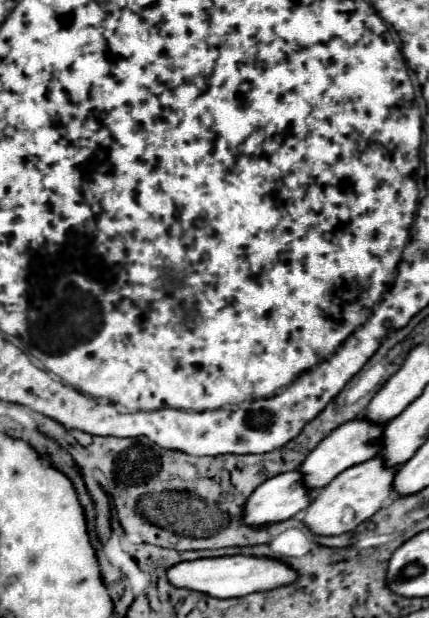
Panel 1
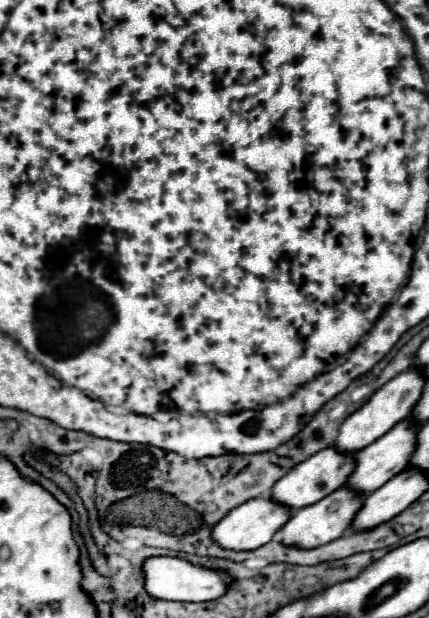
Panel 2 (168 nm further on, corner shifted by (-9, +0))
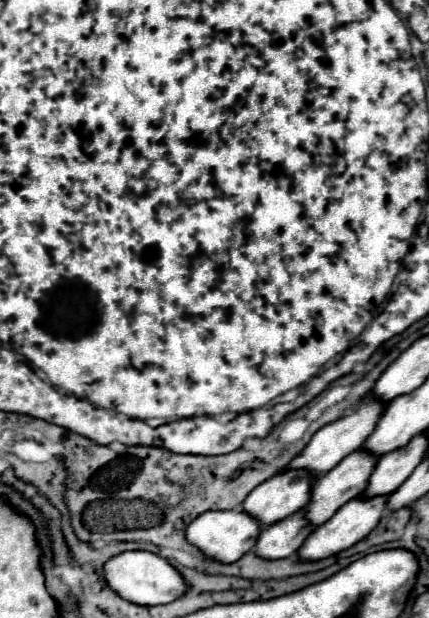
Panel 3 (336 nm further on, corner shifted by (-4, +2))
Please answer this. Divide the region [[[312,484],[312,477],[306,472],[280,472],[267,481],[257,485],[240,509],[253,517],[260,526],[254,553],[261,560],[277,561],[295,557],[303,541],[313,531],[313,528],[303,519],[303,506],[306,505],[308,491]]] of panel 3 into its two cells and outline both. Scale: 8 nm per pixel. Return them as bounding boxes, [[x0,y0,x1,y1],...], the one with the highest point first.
[[240,471,312,528],[253,511,313,561]]

